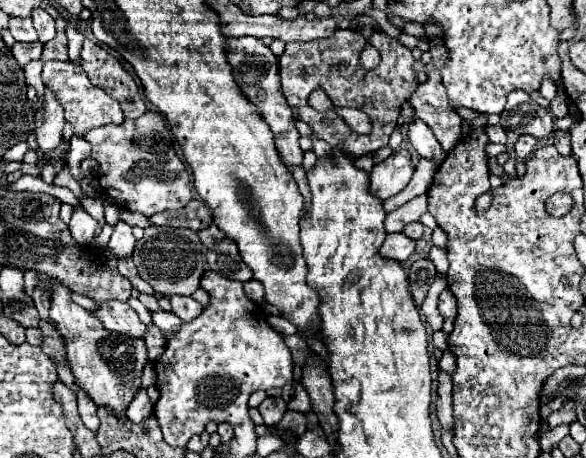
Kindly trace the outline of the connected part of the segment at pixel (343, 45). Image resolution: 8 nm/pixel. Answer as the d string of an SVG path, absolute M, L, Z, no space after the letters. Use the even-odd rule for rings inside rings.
M336 30L336 34L312 40L312 42L290 42L286 44L286 52L278 58L280 64L280 78L282 78L282 90L288 100L288 106L300 114L300 118L312 128L314 136L320 140L326 140L330 146L344 150L344 154L352 158L360 158L364 154L370 154L378 148L388 146L389 138L396 128L396 120L400 116L400 106L410 98L410 94L416 90L418 82L414 78L414 56L412 52L402 46L398 40L374 32L372 38L364 38L352 30ZM366 44L372 44L380 52L380 64L372 70L362 68L360 54ZM322 86L326 94L330 96L334 106L350 106L350 108L364 108L364 112L370 116L372 132L362 136L348 128L348 124L336 114L336 110L328 112L316 112L308 106L308 94Z

